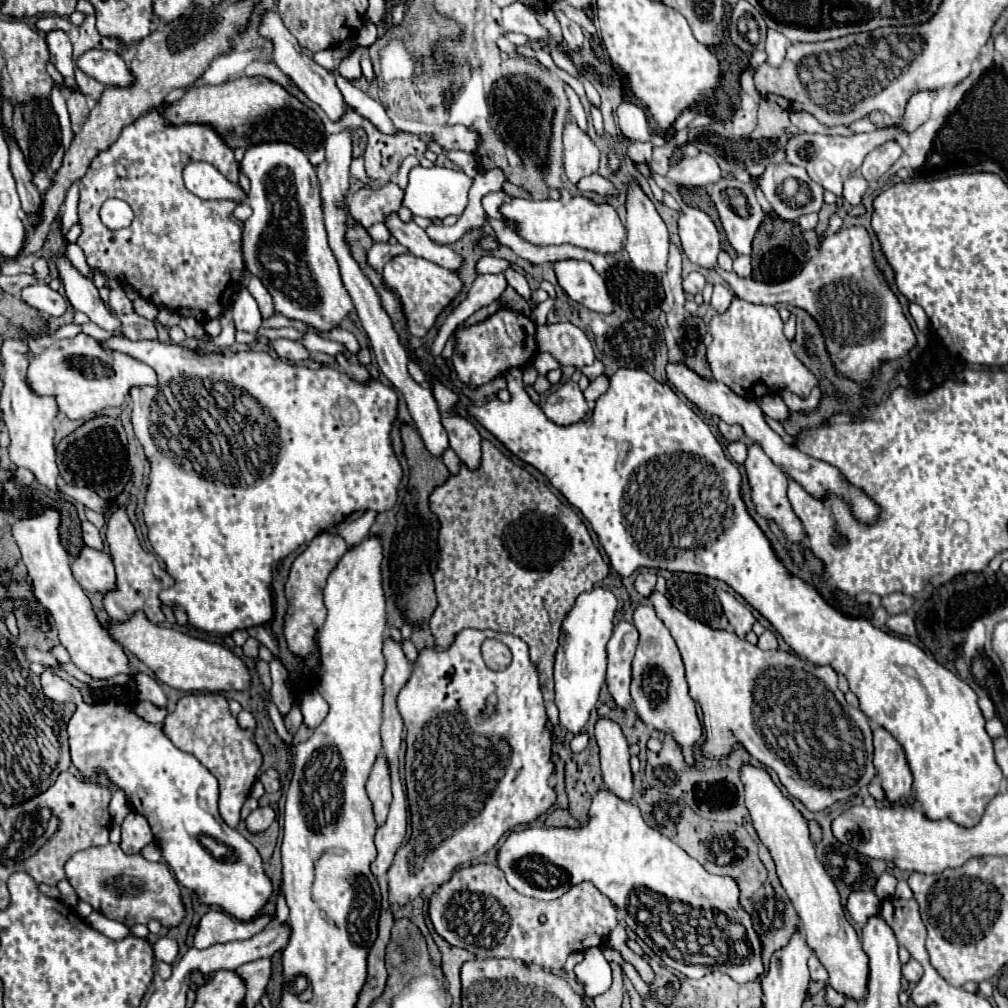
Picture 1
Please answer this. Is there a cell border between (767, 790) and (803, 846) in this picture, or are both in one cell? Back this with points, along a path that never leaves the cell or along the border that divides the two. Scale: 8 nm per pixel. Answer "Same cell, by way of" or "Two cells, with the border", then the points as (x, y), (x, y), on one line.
Same cell, by way of (791, 818)

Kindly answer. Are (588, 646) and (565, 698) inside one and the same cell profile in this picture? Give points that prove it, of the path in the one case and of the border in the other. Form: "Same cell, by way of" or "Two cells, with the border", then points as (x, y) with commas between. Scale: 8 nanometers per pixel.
Same cell, by way of (583, 681)

